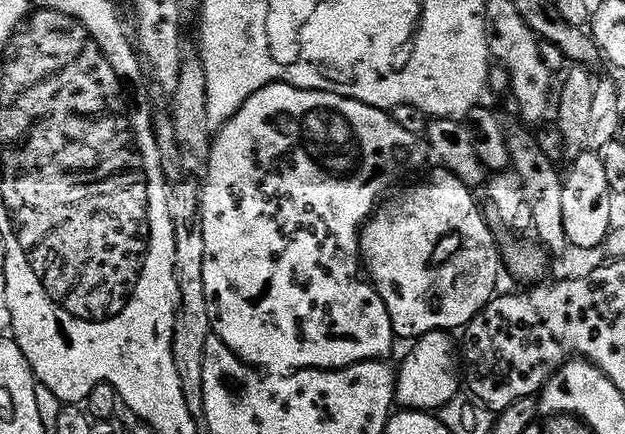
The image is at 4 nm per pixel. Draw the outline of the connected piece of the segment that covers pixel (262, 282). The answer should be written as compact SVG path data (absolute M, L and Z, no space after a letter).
M271 82L247 98L239 112L225 126L221 126L215 135L208 174L202 183L204 191L200 194L200 238L204 241L204 267L200 270L199 281L206 288L211 333L225 342L249 366L264 372L341 370L343 366L383 359L388 356L384 354L391 352L394 335L390 312L376 287L362 273L360 231L375 214L381 199L389 193L387 190L407 170L422 165L426 159L425 143L420 138L419 142L402 123L395 122L392 117L389 111L379 110L377 106L345 101L344 97L329 97L327 92L298 92L285 82Z

